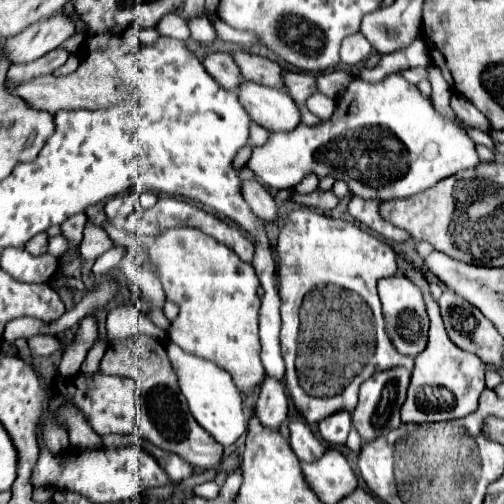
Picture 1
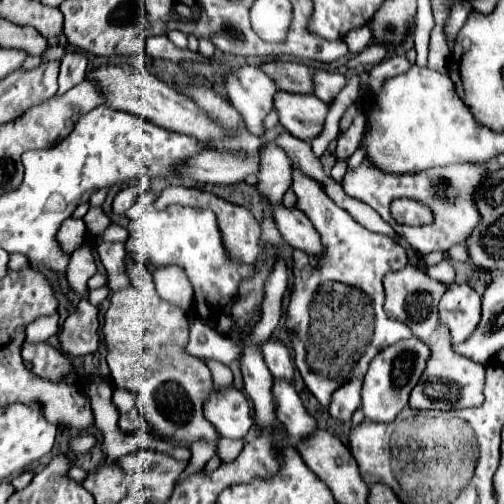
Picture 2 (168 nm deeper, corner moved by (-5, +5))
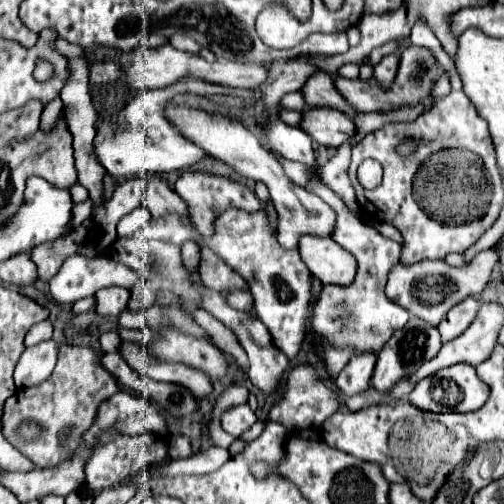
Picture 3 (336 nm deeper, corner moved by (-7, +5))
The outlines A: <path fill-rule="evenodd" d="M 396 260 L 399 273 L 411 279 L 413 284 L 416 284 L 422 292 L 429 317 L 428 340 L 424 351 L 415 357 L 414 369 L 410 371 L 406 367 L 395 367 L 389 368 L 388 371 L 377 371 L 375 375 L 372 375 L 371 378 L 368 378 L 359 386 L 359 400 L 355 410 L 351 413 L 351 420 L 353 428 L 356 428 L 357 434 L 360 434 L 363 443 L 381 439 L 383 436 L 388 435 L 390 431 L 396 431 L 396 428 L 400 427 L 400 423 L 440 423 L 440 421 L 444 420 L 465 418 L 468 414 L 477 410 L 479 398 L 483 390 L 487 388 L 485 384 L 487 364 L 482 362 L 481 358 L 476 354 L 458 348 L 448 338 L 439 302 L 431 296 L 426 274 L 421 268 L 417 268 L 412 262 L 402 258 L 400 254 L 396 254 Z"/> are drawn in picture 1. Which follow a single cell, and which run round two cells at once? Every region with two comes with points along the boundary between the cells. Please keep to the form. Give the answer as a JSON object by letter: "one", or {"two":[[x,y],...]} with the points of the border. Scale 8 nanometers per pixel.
{"A":{"two":[[411,371],[405,400],[400,407],[401,422]]}}

